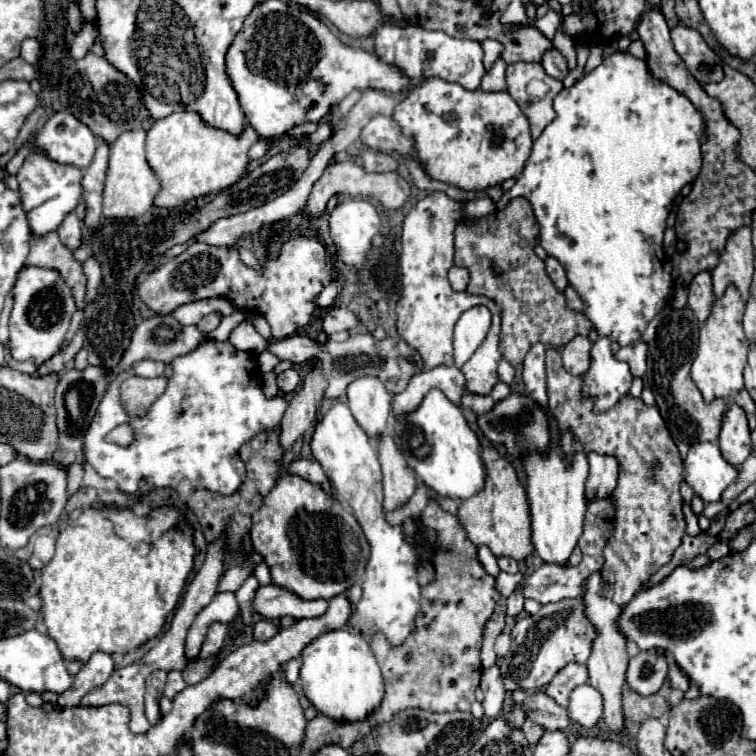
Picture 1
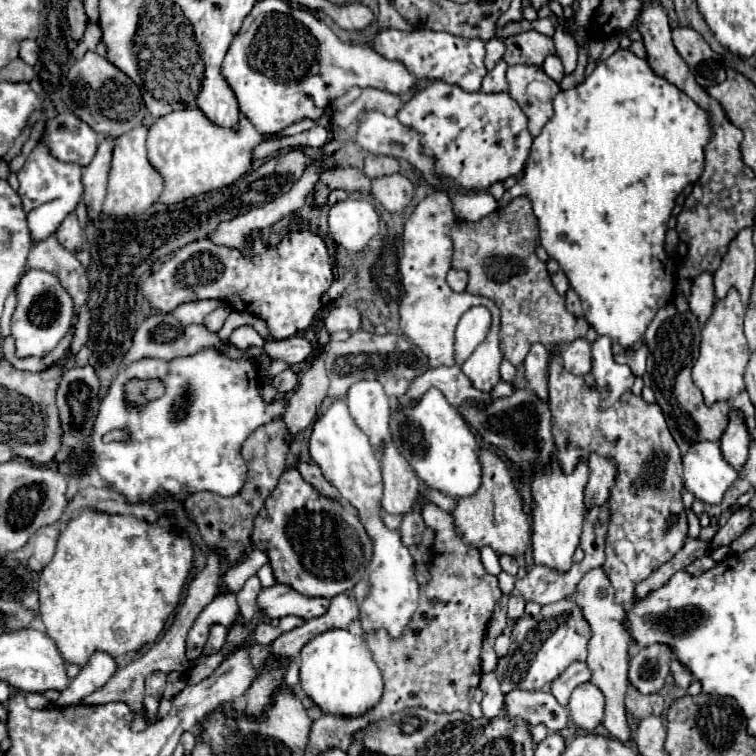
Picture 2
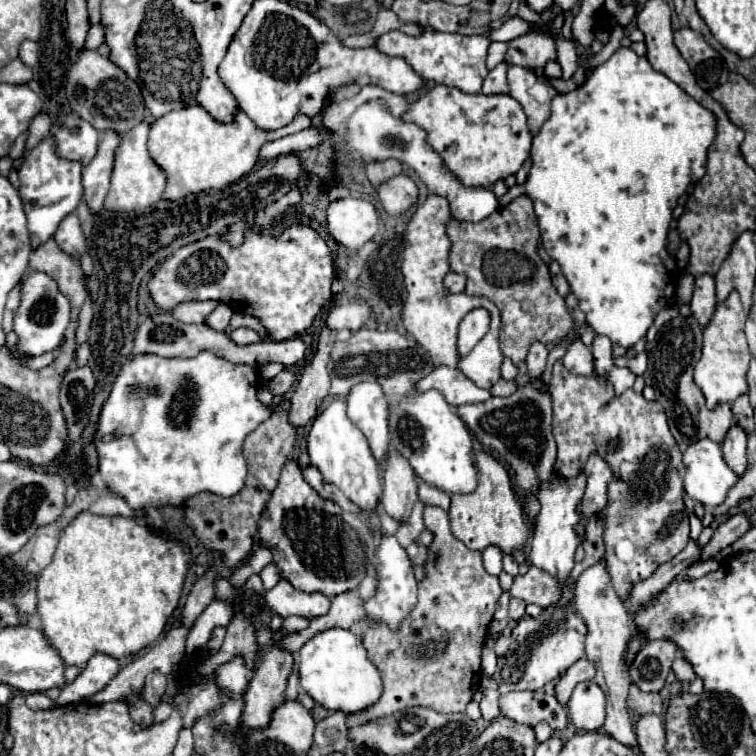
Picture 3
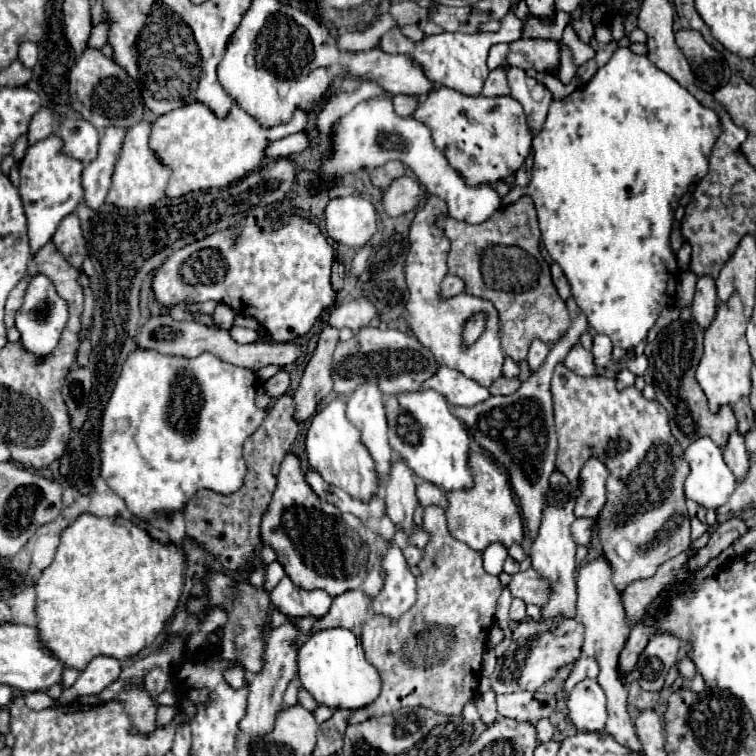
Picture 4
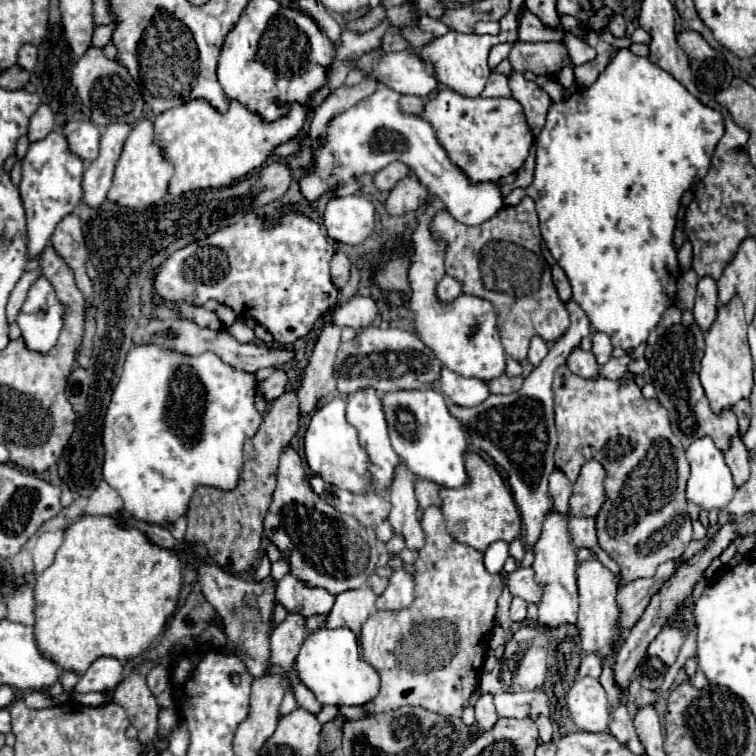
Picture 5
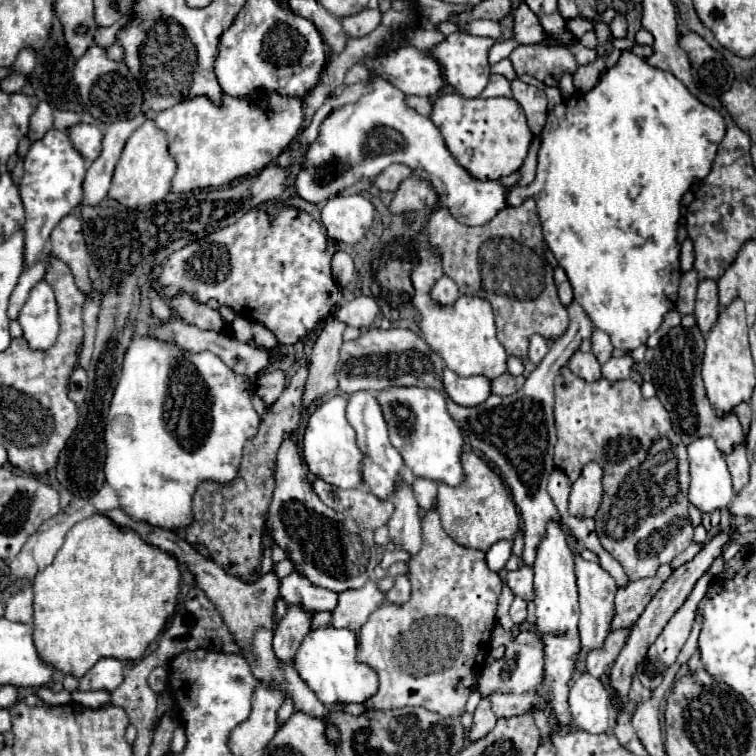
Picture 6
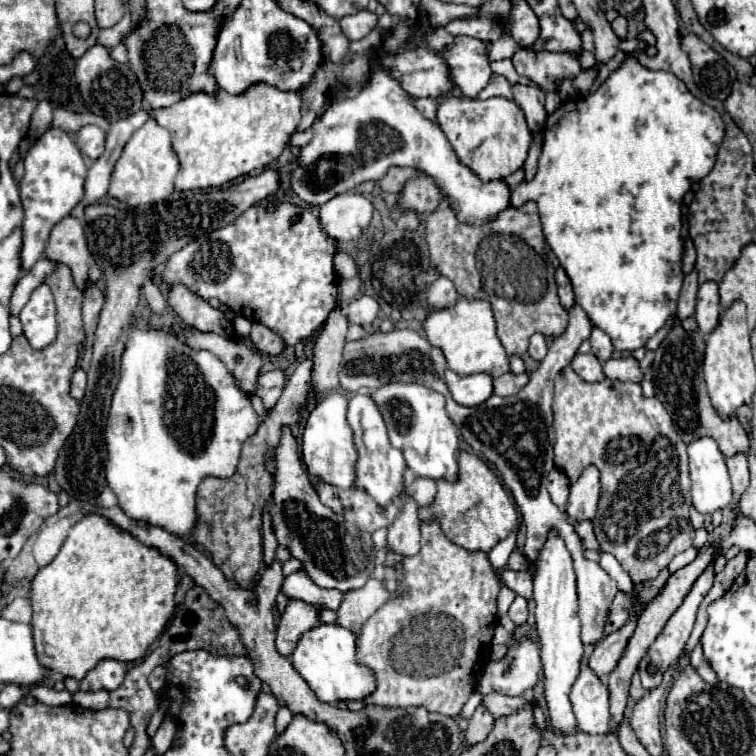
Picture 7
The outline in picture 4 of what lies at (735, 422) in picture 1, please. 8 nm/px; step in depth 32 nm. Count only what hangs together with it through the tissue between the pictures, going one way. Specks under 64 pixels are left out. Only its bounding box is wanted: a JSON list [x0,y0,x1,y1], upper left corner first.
[722,430,748,480]

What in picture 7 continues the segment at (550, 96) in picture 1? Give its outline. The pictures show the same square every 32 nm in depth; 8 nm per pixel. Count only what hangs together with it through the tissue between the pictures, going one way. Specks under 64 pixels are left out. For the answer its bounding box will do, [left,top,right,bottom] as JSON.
[512,84,548,134]

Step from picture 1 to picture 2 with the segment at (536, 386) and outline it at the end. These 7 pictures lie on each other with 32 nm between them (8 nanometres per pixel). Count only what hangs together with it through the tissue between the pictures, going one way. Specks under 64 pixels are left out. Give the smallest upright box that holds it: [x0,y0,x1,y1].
[524,344,548,400]

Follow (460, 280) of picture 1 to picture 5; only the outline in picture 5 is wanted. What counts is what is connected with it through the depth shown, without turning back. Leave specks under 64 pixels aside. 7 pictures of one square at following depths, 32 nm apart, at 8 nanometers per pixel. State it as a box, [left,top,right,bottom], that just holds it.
[436,276,462,302]

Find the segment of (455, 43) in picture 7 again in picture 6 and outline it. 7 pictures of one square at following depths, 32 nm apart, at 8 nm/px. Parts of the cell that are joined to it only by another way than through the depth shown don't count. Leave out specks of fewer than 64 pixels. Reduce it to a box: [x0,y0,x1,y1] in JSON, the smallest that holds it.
[426,12,514,98]

